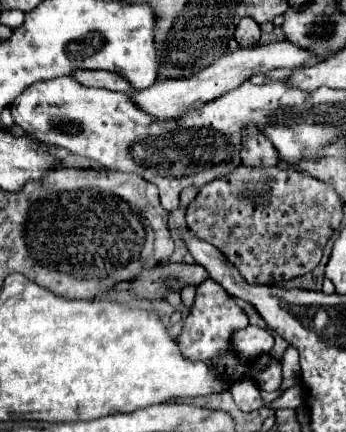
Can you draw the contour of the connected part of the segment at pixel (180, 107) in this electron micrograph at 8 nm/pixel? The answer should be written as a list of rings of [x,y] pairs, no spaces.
[[[276,41],[268,45],[256,45],[250,49],[236,49],[224,53],[218,61],[214,61],[210,67],[198,71],[190,79],[166,79],[152,85],[152,89],[144,89],[144,93],[132,93],[132,101],[144,109],[144,113],[152,113],[152,117],[178,117],[186,113],[188,109],[194,109],[196,105],[204,105],[208,101],[214,101],[216,97],[236,89],[236,85],[242,85],[248,77],[256,73],[268,73],[270,69],[278,67],[304,67],[308,65],[316,55],[308,53],[308,49],[298,49],[298,45],[292,45],[290,41]]]

